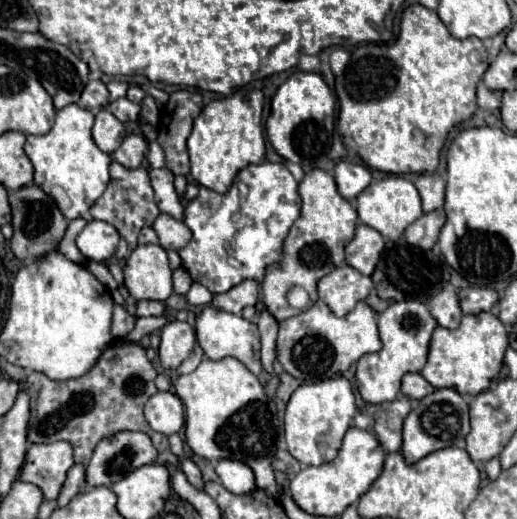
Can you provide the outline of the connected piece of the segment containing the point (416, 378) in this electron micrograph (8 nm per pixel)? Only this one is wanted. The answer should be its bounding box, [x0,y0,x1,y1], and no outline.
[401,374,435,400]

